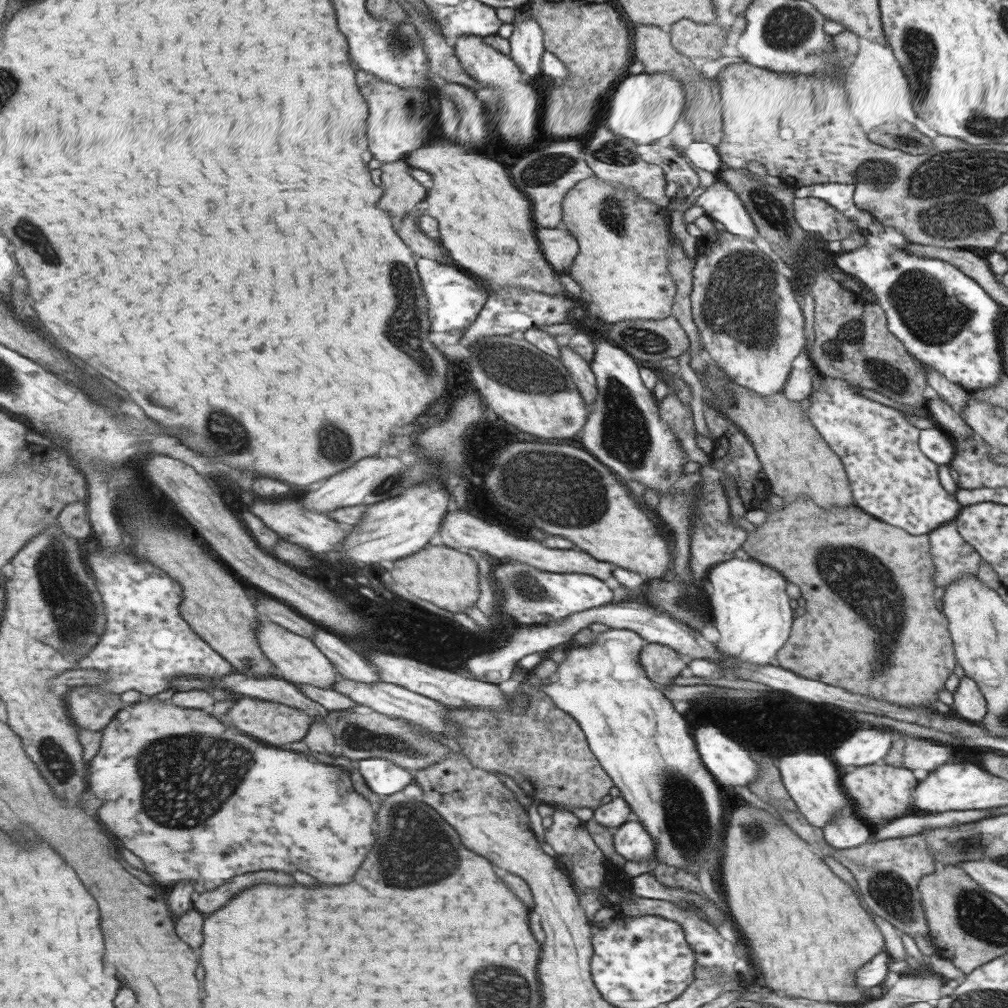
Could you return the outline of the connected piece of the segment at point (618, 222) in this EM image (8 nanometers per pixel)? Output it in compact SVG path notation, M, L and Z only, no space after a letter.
M591 176L591 180L583 180L575 192L569 191L562 200L561 227L571 233L578 244L578 253L573 258L570 272L567 274L591 298L595 304L597 315L603 322L613 322L625 319L635 320L661 320L670 316L671 304L675 287L669 276L665 276L665 266L671 253L671 244L667 240L667 226L663 224L665 207L651 204L631 192L625 186L611 186L601 182L599 178Z

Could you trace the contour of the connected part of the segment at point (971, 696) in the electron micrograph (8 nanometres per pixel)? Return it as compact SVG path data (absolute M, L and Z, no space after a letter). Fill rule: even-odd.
M963 676L959 679L957 688L953 692L951 710L955 716L971 723L979 723L985 716L986 700L971 678Z

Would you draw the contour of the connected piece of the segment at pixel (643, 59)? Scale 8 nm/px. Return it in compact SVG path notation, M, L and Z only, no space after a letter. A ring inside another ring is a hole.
M641 25L634 32L635 59L643 64L644 74L673 75L679 80L681 88L685 90L685 104L681 111L681 118L685 118L685 128L691 128L693 141L706 142L716 146L723 138L722 88L716 77L707 76L700 68L701 63L696 59L689 59L677 52L670 43L668 29L655 26Z

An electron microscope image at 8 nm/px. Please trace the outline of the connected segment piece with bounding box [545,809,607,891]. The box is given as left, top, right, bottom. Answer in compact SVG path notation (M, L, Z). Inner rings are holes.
M555 810L551 815L551 825L545 830L545 842L552 848L552 855L567 856L571 860L569 877L574 882L573 886L581 891L599 890L605 886L606 864L602 852L595 846L591 835L585 830L584 823L577 819L570 811Z

